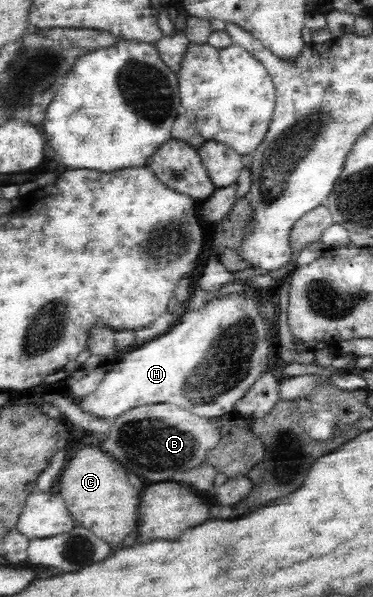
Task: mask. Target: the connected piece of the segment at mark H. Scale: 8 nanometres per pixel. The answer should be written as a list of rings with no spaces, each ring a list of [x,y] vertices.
[[[251,283],[242,285],[243,290],[238,293],[224,294],[221,292],[212,295],[210,301],[207,301],[201,309],[185,309],[185,313],[175,323],[175,327],[167,329],[163,335],[145,342],[141,347],[137,347],[137,349],[132,347],[127,350],[122,350],[120,354],[118,354],[119,363],[115,361],[111,362],[110,370],[107,372],[107,375],[105,375],[105,379],[101,381],[98,389],[88,397],[81,398],[79,405],[81,405],[85,411],[93,413],[93,415],[101,415],[101,417],[109,417],[109,419],[115,419],[115,417],[121,415],[121,413],[125,413],[127,409],[152,404],[174,404],[204,418],[221,417],[221,415],[225,415],[225,413],[233,412],[235,410],[235,403],[245,396],[245,393],[257,382],[257,379],[261,377],[263,373],[269,371],[269,353],[274,352],[272,336],[269,331],[271,327],[260,314],[259,301],[256,301],[255,298],[256,289]]]

